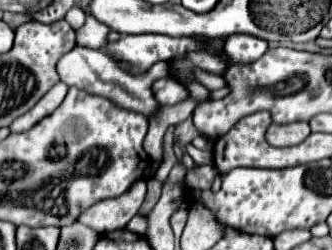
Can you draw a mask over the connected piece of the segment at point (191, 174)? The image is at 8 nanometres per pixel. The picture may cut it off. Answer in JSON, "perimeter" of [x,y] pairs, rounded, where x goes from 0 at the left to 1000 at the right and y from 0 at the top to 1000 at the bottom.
{"perimeter":[[[593,664],[563,688],[557,736],[563,736],[563,752],[581,752],[581,760],[630,760],[648,696],[654,696],[648,672],[599,672]]]}

